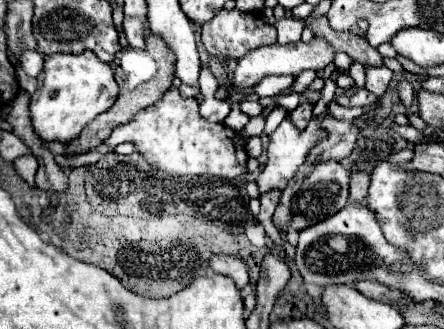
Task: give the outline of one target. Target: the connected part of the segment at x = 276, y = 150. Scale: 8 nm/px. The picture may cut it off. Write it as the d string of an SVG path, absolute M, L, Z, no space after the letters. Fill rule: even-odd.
M284 118L282 124L274 130L274 134L270 136L270 144L268 144L268 162L262 170L262 174L256 178L256 184L258 184L258 190L260 194L262 192L270 192L270 190L284 190L286 184L292 180L292 176L296 174L298 166L306 160L306 154L308 150L318 142L326 138L326 132L320 128L320 120L310 120L308 128L304 132L298 132L294 128L294 124L290 122L290 118Z

